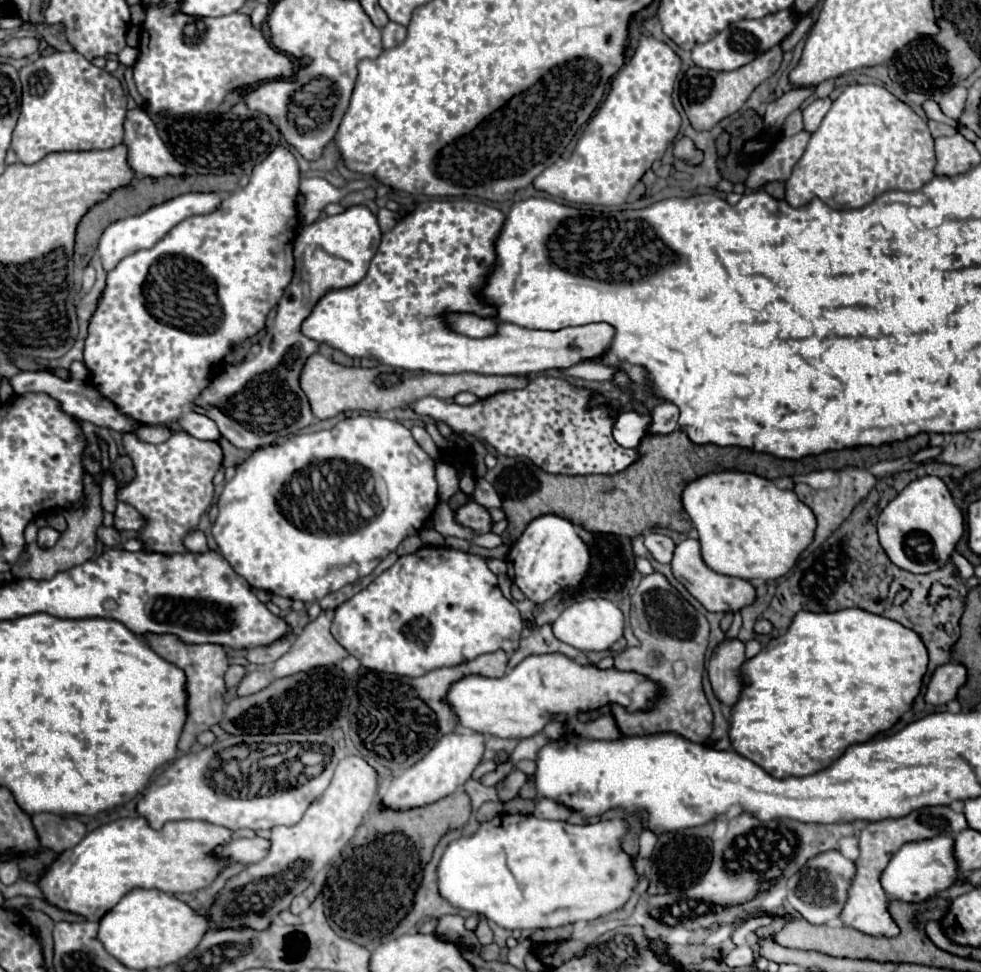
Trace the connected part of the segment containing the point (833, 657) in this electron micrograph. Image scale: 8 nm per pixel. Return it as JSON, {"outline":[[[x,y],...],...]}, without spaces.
{"outline":[[[842,609],[834,613],[800,611],[796,613],[794,621],[790,623],[790,627],[786,629],[782,637],[770,639],[770,643],[758,655],[754,655],[752,659],[746,659],[740,667],[742,689],[740,689],[740,697],[736,705],[732,707],[732,719],[730,719],[730,731],[728,731],[732,749],[778,779],[792,777],[792,775],[794,777],[814,775],[822,771],[822,767],[830,767],[830,763],[834,763],[834,759],[838,759],[838,755],[842,755],[846,747],[854,743],[864,743],[866,739],[872,739],[872,735],[888,731],[900,719],[900,715],[910,709],[912,701],[920,693],[926,667],[928,667],[928,655],[926,655],[926,647],[922,647],[922,639],[918,639],[914,631],[902,627],[900,623],[894,623],[892,619],[882,619],[880,615],[870,615],[868,611],[862,611],[862,609]]]}

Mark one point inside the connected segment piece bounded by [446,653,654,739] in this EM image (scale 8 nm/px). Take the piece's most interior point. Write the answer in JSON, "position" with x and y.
{"position":[542,688]}

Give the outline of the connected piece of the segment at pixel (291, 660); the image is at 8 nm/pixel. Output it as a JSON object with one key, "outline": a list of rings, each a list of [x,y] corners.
{"outline":[[[322,611],[312,623],[302,629],[290,651],[274,661],[274,679],[296,675],[300,671],[310,671],[314,667],[336,665],[344,657],[348,657],[348,651],[330,635],[332,617],[334,611]]]}

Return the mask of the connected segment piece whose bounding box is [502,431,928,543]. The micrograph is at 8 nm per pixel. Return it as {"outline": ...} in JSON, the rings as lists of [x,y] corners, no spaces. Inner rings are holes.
{"outline":[[[672,431],[668,435],[646,435],[638,445],[638,459],[620,473],[614,475],[550,475],[542,469],[532,471],[530,495],[526,497],[506,497],[502,509],[508,519],[508,527],[504,531],[506,543],[518,539],[526,525],[540,517],[540,515],[558,515],[562,519],[572,521],[574,525],[584,527],[592,533],[614,533],[636,537],[644,533],[644,527],[666,527],[676,531],[688,531],[690,523],[682,509],[680,493],[682,489],[694,479],[694,471],[720,471],[720,469],[734,469],[734,471],[750,471],[766,479],[778,479],[786,475],[794,475],[798,469],[800,473],[810,473],[816,469],[842,469],[846,465],[854,467],[870,467],[882,459],[906,457],[912,455],[928,445],[928,435],[916,435],[906,441],[880,445],[880,447],[856,447],[844,451],[826,451],[822,455],[810,455],[798,461],[784,461],[766,453],[754,453],[742,447],[718,447],[718,445],[694,445],[682,431]]]}

